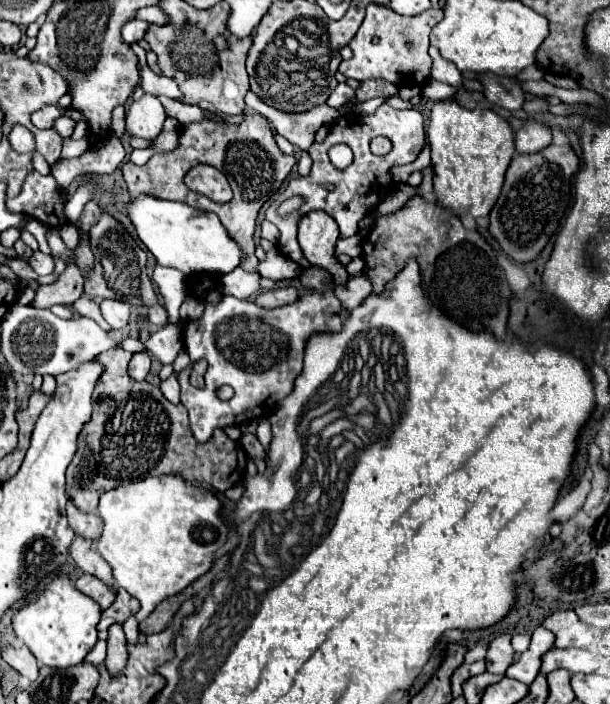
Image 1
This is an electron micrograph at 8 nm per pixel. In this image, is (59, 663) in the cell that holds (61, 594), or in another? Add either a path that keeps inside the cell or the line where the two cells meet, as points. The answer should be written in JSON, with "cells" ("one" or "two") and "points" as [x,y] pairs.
{"cells":"one","points":[[71,603],[72,650]]}

